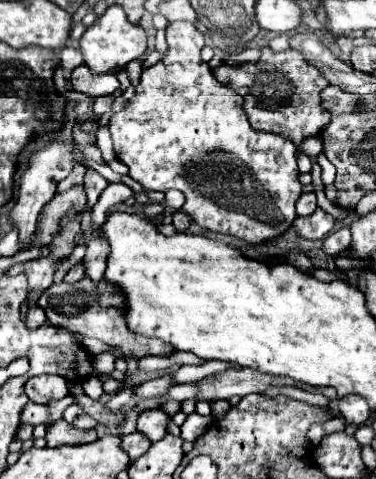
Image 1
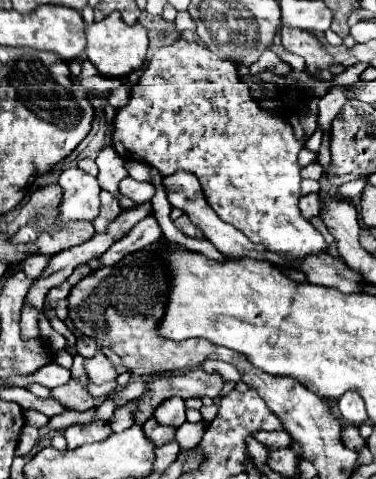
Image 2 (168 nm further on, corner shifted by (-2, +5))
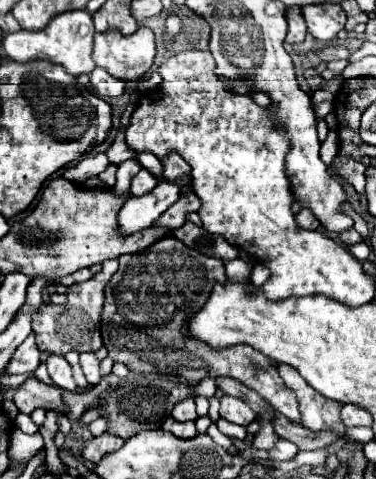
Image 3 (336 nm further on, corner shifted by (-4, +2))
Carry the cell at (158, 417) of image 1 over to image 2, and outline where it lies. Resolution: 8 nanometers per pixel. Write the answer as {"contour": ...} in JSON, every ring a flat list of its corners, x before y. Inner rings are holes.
{"contour":[[169,398,167,402,159,404,153,412,153,418,159,420,163,426,179,428,185,422,185,404,181,398]]}

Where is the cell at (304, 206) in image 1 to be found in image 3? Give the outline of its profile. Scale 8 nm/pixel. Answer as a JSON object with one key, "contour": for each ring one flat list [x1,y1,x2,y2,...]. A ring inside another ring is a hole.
{"contour":[[301,209,301,211,297,213,295,221,297,221,297,225,301,225,301,229,311,229,311,231,315,231,315,229,319,227,317,217,315,217,309,209]]}

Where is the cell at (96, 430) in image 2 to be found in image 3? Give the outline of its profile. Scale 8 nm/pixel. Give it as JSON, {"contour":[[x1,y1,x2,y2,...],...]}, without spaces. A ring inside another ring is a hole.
{"contour":[[103,433,103,435,93,437,91,441,87,441,87,445,85,445,85,449,83,449,83,457,85,457,87,461,93,461,93,463,95,463,97,459,105,457,105,453,113,453,113,451,121,449,123,443,125,443,123,439,113,437,113,435,109,435,109,433]]}

